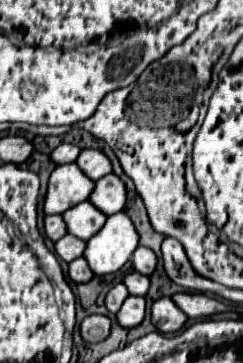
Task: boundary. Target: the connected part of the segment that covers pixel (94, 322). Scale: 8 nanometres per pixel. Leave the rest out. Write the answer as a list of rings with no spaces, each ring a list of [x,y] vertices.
[[[87,316],[81,324],[81,338],[85,342],[103,342],[111,334],[111,320],[107,316]]]

